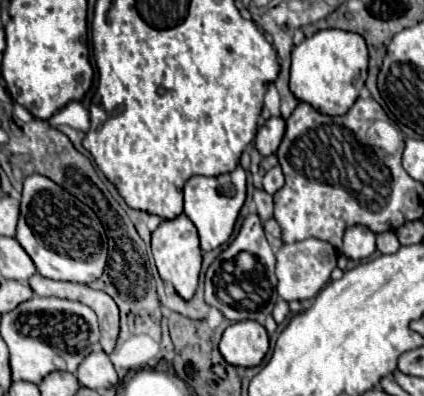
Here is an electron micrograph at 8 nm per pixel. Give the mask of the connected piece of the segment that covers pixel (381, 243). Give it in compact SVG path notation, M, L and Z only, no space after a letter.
M382 232L376 238L376 246L382 254L390 254L390 252L396 252L400 248L400 242L398 242L394 232Z

